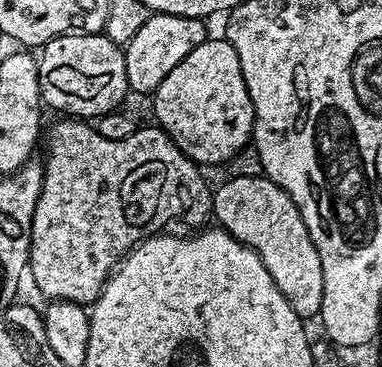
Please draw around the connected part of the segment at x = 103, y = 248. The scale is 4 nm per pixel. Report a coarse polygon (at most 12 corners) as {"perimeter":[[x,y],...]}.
{"perimeter":[[156,124],[50,127],[27,273],[89,307],[213,194]]}

